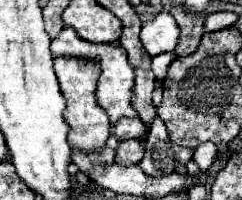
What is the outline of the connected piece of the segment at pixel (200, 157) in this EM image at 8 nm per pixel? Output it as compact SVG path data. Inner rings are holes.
M204 143L204 145L200 145L200 147L196 147L196 151L194 151L194 161L196 161L196 165L200 167L200 171L210 171L212 169L212 165L214 165L214 161L216 161L216 153L218 153L218 147L214 145L214 143Z

